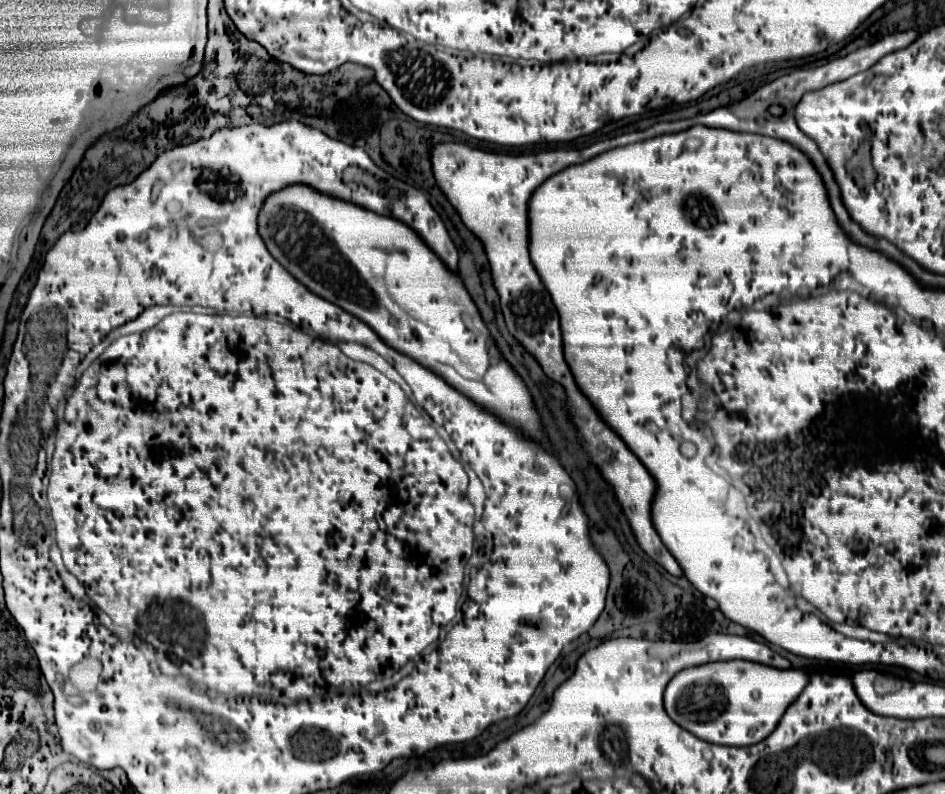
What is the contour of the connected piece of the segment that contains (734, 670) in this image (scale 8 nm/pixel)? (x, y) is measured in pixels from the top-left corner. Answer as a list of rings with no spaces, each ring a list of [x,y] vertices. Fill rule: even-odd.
[[[716,661],[680,671],[664,691],[666,713],[702,741],[748,747],[766,739],[786,709],[798,699],[810,675],[802,669],[776,669],[752,661]]]

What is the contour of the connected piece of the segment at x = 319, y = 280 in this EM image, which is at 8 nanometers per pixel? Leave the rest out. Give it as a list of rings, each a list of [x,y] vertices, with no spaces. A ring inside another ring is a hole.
[[[292,185],[266,199],[260,211],[260,235],[274,259],[278,259],[316,295],[356,315],[368,323],[390,347],[410,355],[434,373],[440,373],[444,379],[448,379],[448,383],[480,403],[484,409],[500,415],[500,419],[506,423],[520,427],[526,435],[534,437],[542,445],[548,445],[528,389],[496,351],[496,345],[466,287],[462,285],[460,275],[452,275],[444,263],[440,263],[440,259],[436,259],[436,255],[432,255],[432,251],[428,251],[420,239],[416,239],[416,233],[410,231],[408,225],[396,223],[394,219],[384,219],[382,215],[372,215],[362,207],[352,207],[352,203],[332,199],[306,185]]]

